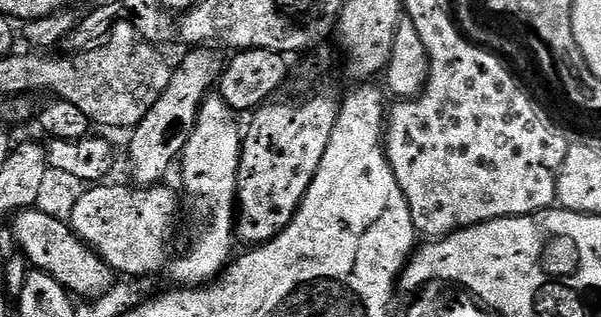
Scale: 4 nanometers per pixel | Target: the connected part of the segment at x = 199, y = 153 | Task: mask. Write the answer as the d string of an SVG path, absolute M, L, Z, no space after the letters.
M210 95L202 101L197 122L187 139L179 158L181 185L189 200L189 209L197 220L197 234L182 257L174 256L167 273L181 287L204 285L225 272L234 260L235 206L237 203L237 176L243 140L243 125L238 114L219 95Z

